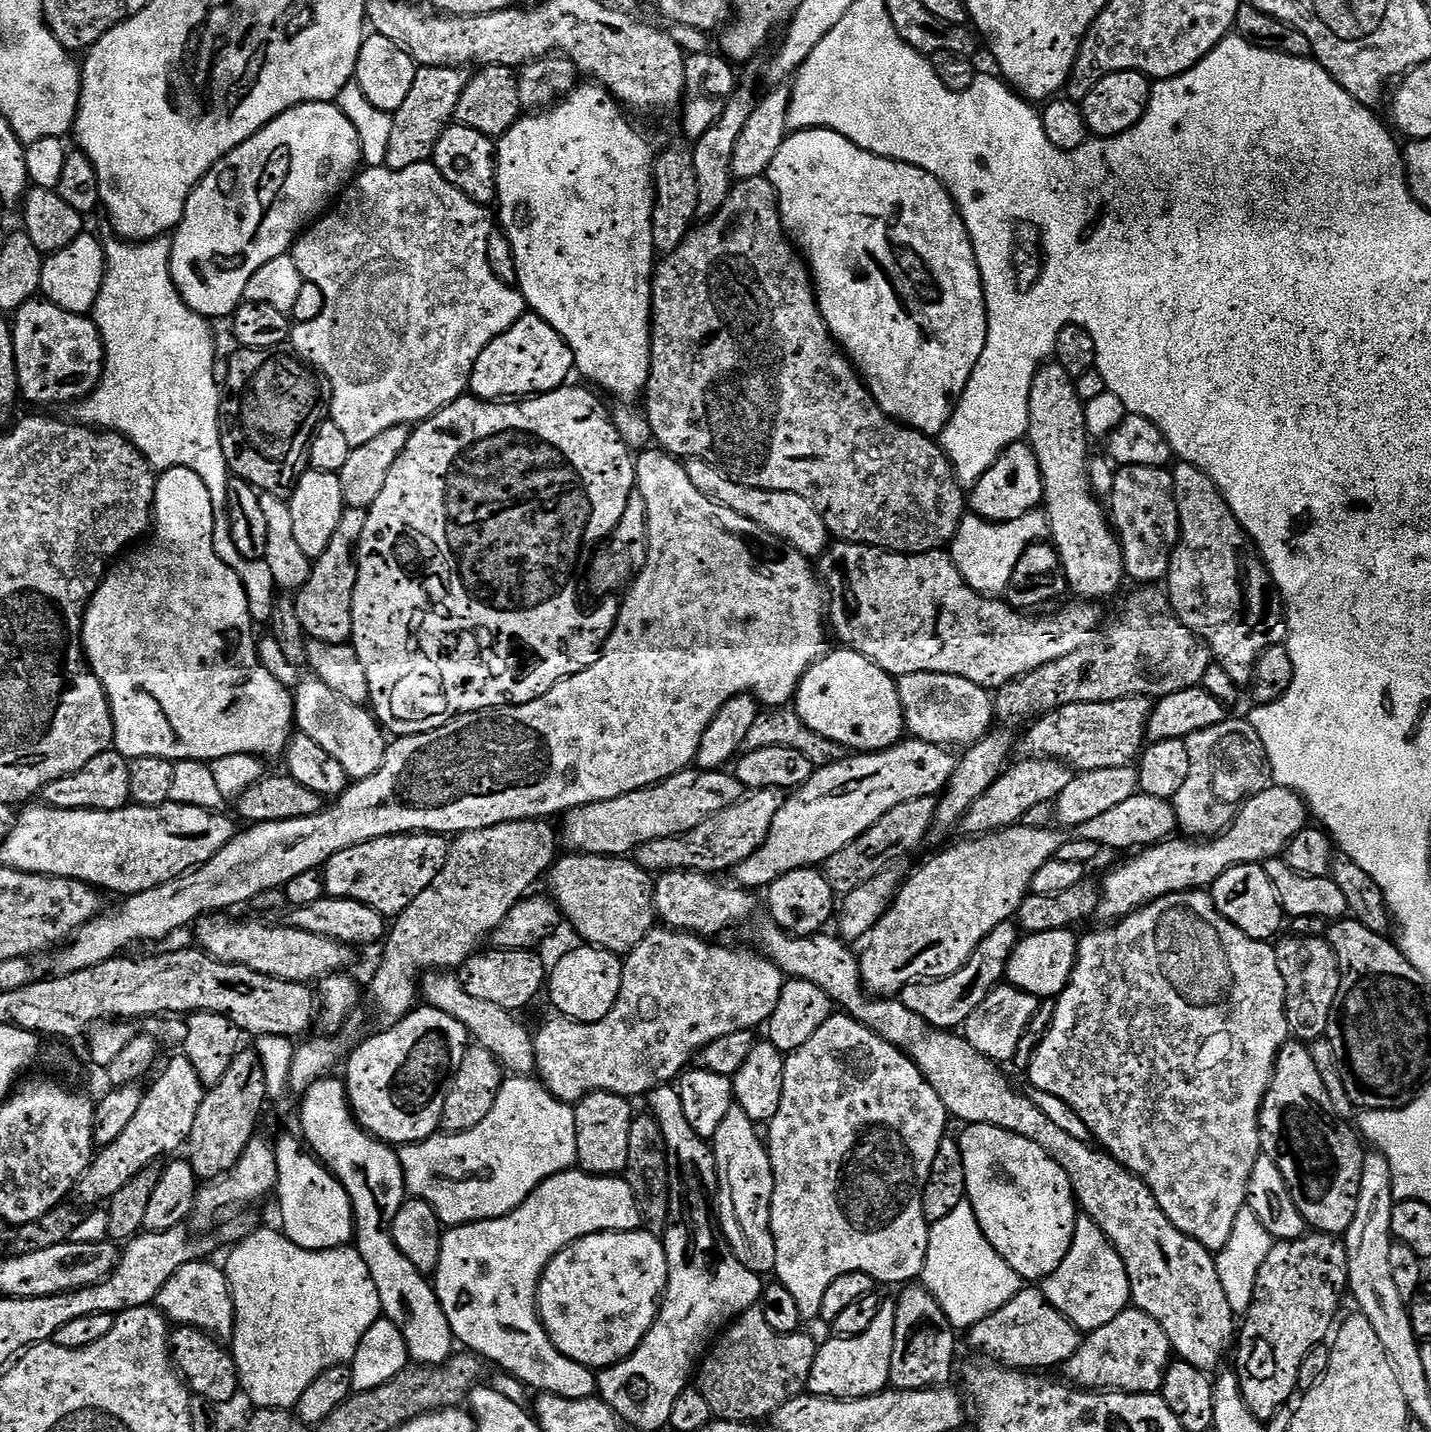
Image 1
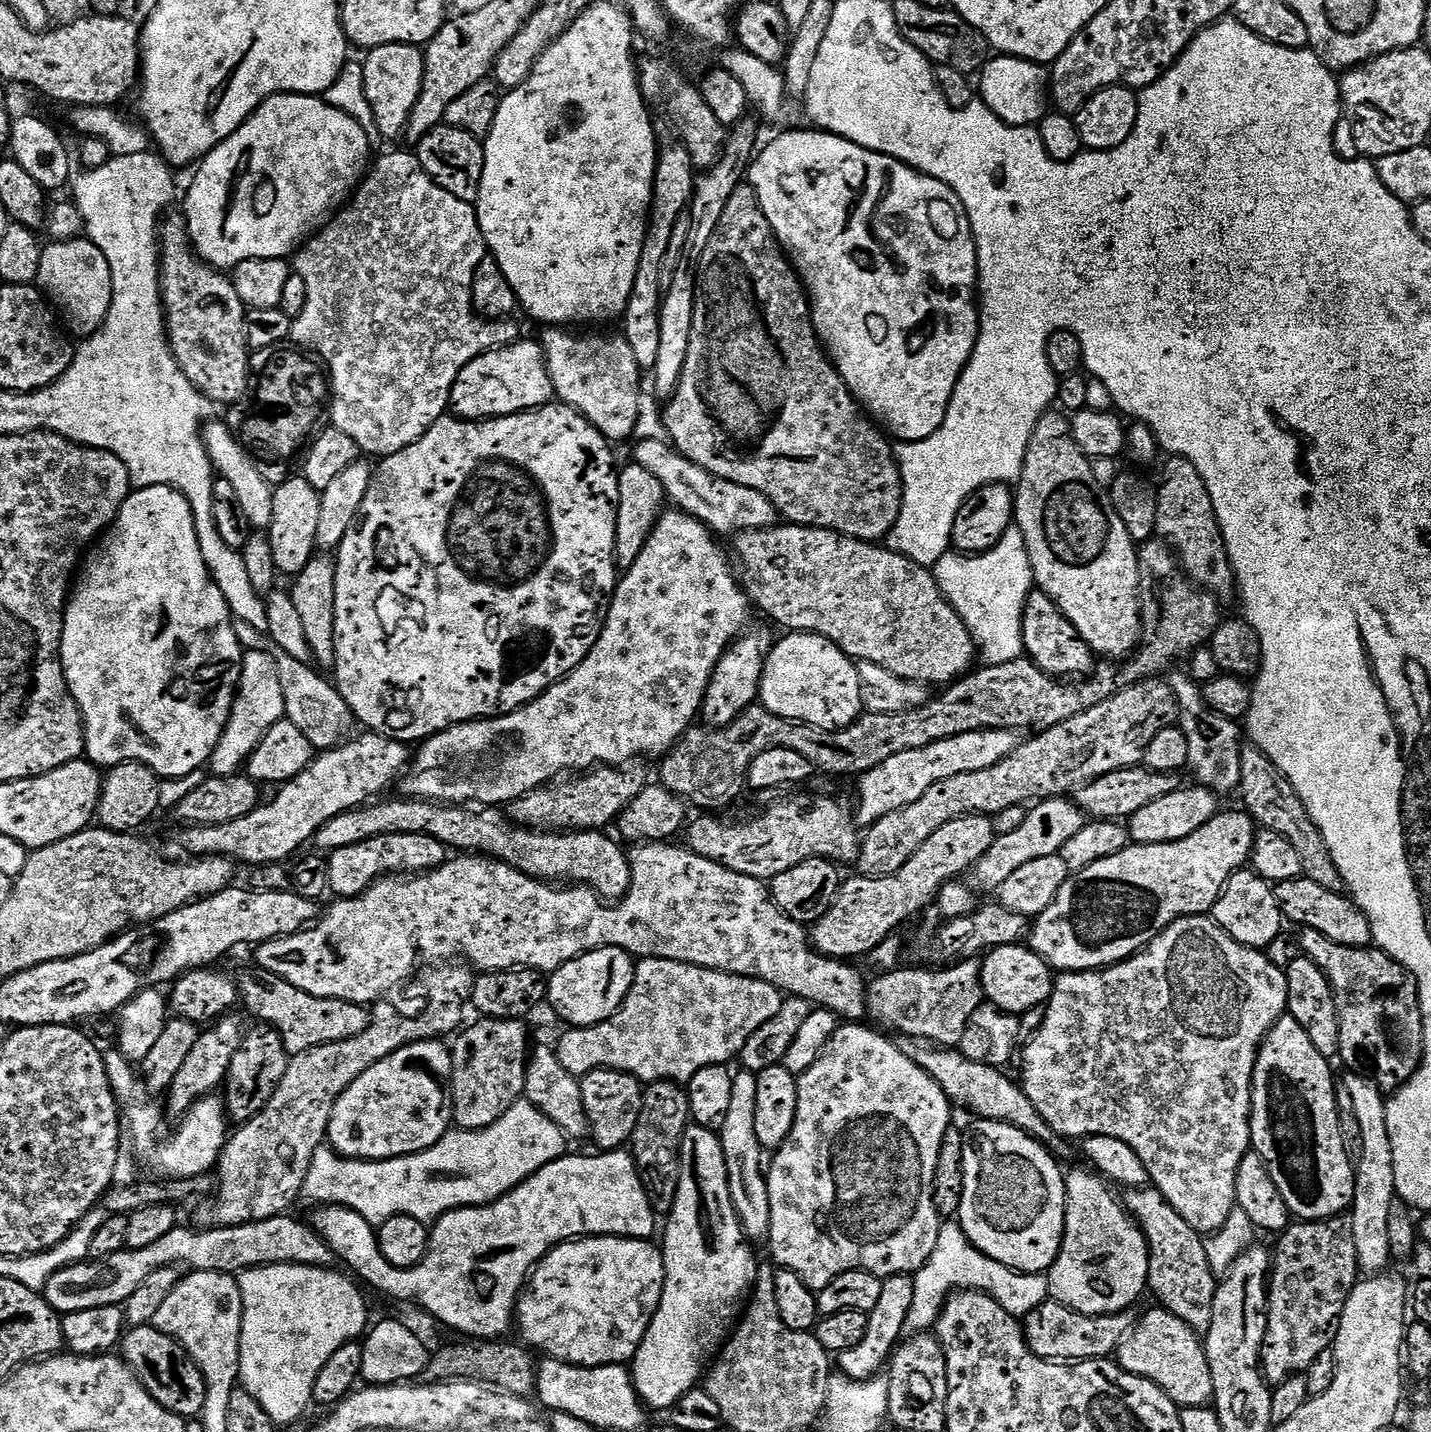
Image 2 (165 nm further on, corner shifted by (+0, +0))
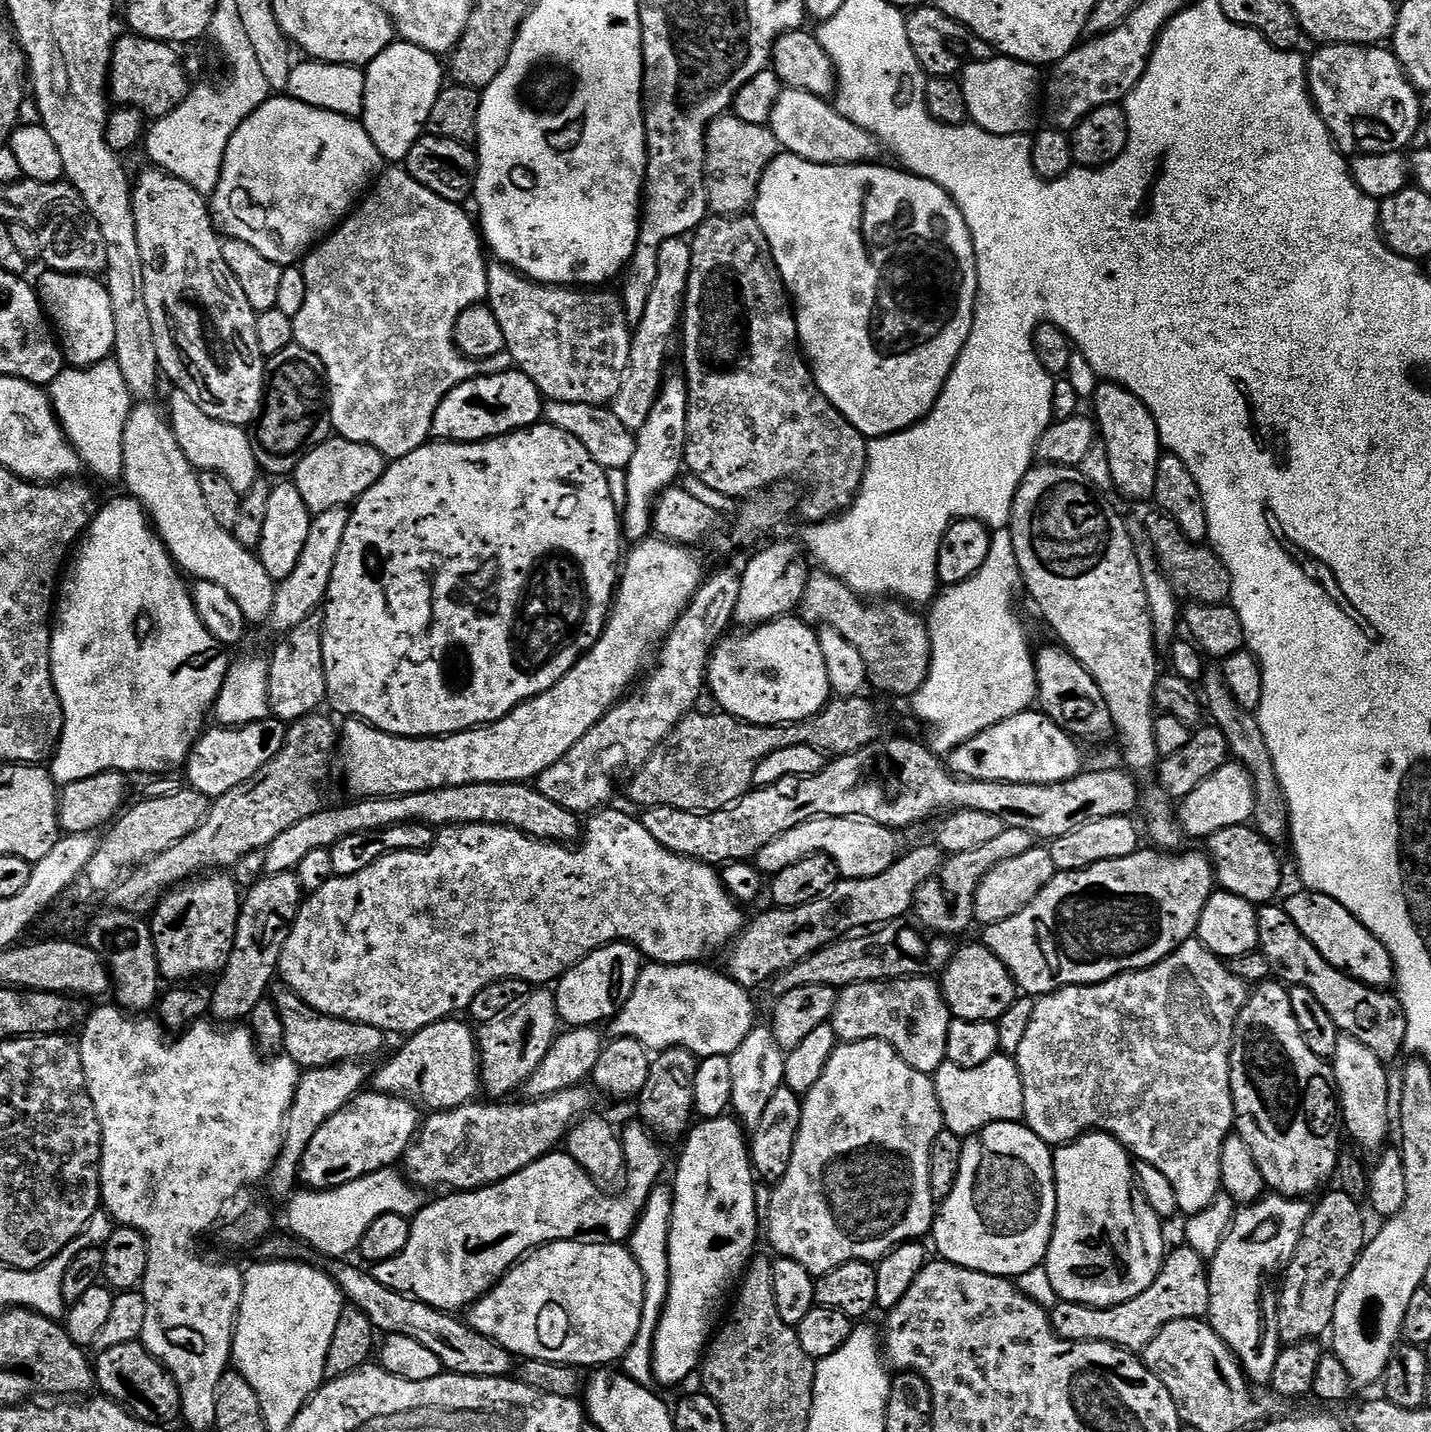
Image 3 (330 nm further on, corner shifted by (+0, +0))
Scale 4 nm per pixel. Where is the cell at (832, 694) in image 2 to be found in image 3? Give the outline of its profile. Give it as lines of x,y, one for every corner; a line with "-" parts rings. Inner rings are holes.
795,615
781,616
779,620
772,620
769,624
759,624
758,627
751,629
744,636
732,636
728,634
717,643
712,650
712,658
708,662
708,678
706,681
707,687
710,689
710,696
721,704
723,711
729,716
737,716
738,719
744,720
748,724
793,724
799,720
809,720
812,716
817,716
825,704
828,703
833,695
832,687
830,686
830,678
826,674
826,658
822,658
822,646
820,645
820,637
817,629
811,624
804,623
803,619
797,618

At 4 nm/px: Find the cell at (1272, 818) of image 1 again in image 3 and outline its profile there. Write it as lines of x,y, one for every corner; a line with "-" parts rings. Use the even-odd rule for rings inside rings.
1137,850
1126,858
1098,862
1077,872
1057,871
1054,879
1041,890
1038,898
1034,898
1034,902
1030,902
1030,906
1026,906
1018,914
1014,914
1014,918
1006,918
1006,922
990,924
983,929
982,943
984,947
989,948
1008,967
1008,972
1012,975
1012,979
1015,980
1017,989
1021,993
1039,998
1056,991
1057,988
1068,988
1071,984
1101,984
1103,980
1112,980
1124,972
1136,972
1139,968
1149,968
1162,962
1175,948
1196,936
1196,927
1202,918
1202,910
1214,891
1214,865
1211,859
1203,851
1200,853
1184,850
1179,854
1169,854
1163,850
1144,851

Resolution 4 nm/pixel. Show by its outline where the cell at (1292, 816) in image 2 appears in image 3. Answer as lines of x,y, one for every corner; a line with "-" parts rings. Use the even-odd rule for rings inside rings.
1211,678
1205,679
1202,692
1208,695
1206,708
1212,711
1215,727
1220,728
1228,739
1228,751
1239,763
1246,766
1252,776
1256,791
1256,805
1252,820
1260,835
1267,838
1274,846
1287,845
1290,840
1290,825
1288,822
1288,803
1284,797
1282,786
1278,782
1278,774
1274,770
1274,762
1270,750
1266,746
1266,734
1262,734
1262,726
1255,711
1242,707
1232,696
1232,689

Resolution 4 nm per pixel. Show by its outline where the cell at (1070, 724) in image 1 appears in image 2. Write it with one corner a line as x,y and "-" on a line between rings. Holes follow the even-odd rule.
1153,678
1139,680
1137,684
1121,687
1119,692
1114,693
1106,702
1098,702
1098,706
1090,706
1082,714
1070,718
1053,728
1046,728
1035,733
1033,740
1017,743
1016,749
998,766
986,766
986,770
978,770
970,774
954,774
954,778
942,778
942,782
934,782
918,802
910,802
905,808
894,810
882,818
875,820
863,833
860,843
860,853
856,859
854,868
862,876
889,876
906,862
914,854
918,854
918,846
935,834
946,822
954,822
954,818
963,816
990,816
999,817
999,812
1008,812
1019,804
1031,805
1041,800
1053,800
1055,796
1067,797
1075,793
1076,789
1084,784
1094,782
1106,774
1114,774
1123,768
1137,767
1143,761
1146,754
1146,746
1158,735
1158,730
1171,728
1179,721
1180,711
1176,695
1167,679

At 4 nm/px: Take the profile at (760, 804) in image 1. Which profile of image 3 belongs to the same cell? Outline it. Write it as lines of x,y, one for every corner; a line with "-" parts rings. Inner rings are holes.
819,816
817,820
802,822
794,826
794,830
786,830
786,834
774,838
774,842
766,845
754,860
765,873
775,874
786,870
786,866
794,866
794,862
802,858
823,854
835,860
845,880
874,878
890,870
890,866
900,859
902,847
896,836
899,835
893,829
865,816

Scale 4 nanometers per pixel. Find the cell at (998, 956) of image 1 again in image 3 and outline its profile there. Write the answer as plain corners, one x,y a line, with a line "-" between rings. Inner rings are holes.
909,976
898,980
871,980
839,989
830,1023
836,1031
837,1041
849,1044
859,1040
885,1040
899,1050
904,1060
914,1066
914,1070
934,1074
947,1061
946,1038
953,1019
952,1011
944,1001
944,989
935,979

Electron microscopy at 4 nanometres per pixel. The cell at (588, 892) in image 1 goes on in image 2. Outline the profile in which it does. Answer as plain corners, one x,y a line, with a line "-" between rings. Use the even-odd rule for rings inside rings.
399,798
369,803
367,806
343,812
317,830
314,844
324,854
366,842
375,836
390,834
423,834
438,838
445,848
464,854
483,854
503,860
522,874
545,882
571,882
576,886
592,888
608,902
619,901
632,885
632,867
628,852
620,849
607,831
578,832
575,830
537,830
513,822
507,811
496,806
473,810
468,806
445,806
434,800

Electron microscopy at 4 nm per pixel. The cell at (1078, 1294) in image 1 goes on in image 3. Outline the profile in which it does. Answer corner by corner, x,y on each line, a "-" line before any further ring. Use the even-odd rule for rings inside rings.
1093,1130
1068,1144
1059,1145
1052,1157
1056,1179
1056,1221
1048,1247
1046,1267
1061,1301
1109,1308
1138,1298
1158,1278
1166,1259
1162,1217
1148,1204
1136,1177
1136,1164
1114,1136

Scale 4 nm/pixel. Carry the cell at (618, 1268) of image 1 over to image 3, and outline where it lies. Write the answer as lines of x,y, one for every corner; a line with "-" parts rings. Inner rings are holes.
573,1238
540,1245
511,1268
481,1300
471,1305
467,1323
478,1334
485,1335
524,1360
545,1360
592,1370
597,1366
615,1365
612,1364
615,1360
627,1357
644,1317
642,1266
634,1258
631,1247
623,1243
583,1244
582,1241

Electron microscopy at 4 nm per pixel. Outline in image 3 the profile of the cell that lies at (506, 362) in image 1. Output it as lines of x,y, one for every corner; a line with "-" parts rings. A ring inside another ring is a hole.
522,371
475,376
472,380
462,381
457,388
450,390
450,394
446,394
434,414
432,436
440,442
478,444
481,440
492,440
541,423
544,405
538,386

